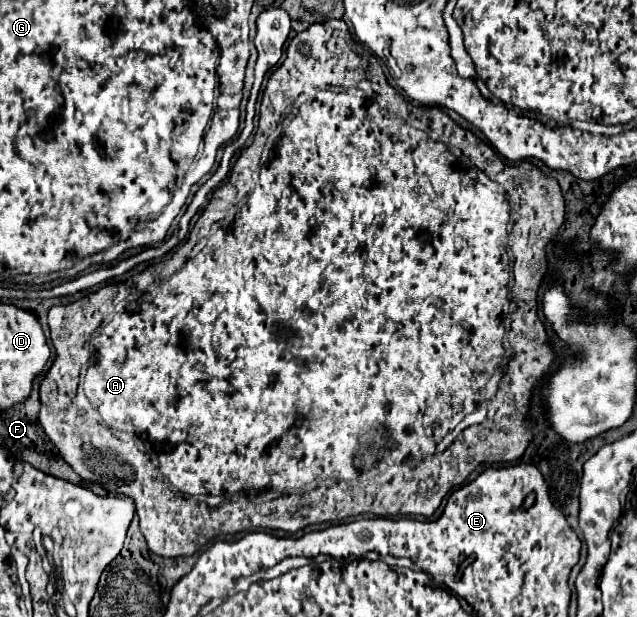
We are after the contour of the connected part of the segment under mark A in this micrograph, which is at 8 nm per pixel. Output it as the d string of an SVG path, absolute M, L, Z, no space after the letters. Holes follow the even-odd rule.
M326 20L326 22L316 22L312 24L308 30L296 34L286 50L286 60L282 62L280 68L274 70L274 74L268 80L268 86L264 90L262 102L260 102L260 126L254 134L254 140L248 148L242 148L236 164L232 166L232 174L228 178L228 182L224 186L220 186L210 202L204 206L202 216L198 218L196 226L192 228L192 232L188 234L188 238L182 242L182 246L178 246L178 250L174 250L174 254L170 258L160 260L158 264L152 264L150 268L146 268L142 274L132 276L128 282L124 284L106 284L102 286L102 290L90 292L88 296L80 298L78 302L66 304L66 306L52 306L48 312L48 326L50 326L50 340L52 346L56 348L56 358L50 366L50 370L42 376L40 380L40 402L42 402L42 412L38 416L38 422L42 424L46 436L52 440L52 444L58 448L60 456L74 468L74 472L82 478L88 480L92 484L100 484L104 486L108 492L112 494L124 494L130 496L136 504L136 514L140 518L140 530L148 542L148 548L158 554L158 556L170 556L170 558L178 558L178 556L192 556L194 552L198 552L202 546L206 546L208 542L212 542L216 536L226 536L226 534L238 534L238 532L250 532L250 530L284 530L284 532L298 532L310 524L322 524L322 522L336 522L336 520L344 520L350 516L360 516L360 514L373 514L374 516L425 516L431 517L438 506L442 504L444 496L462 486L462 482L468 478L470 472L476 470L478 464L492 464L492 462L512 462L518 460L526 446L532 440L532 432L528 430L528 422L524 420L528 416L528 404L530 404L530 396L534 386L538 386L538 382L542 378L548 376L548 368L552 364L552 348L546 342L546 328L540 322L538 314L536 314L536 292L538 286L546 274L546 248L550 244L548 236L556 234L556 230L562 226L564 222L564 198L560 192L560 186L554 178L544 176L536 166L528 164L528 162L516 162L516 164L504 164L504 160L484 142L480 140L476 134L468 129L462 128L455 123L443 110L436 107L420 108L424 112L416 114L416 106L408 104L388 82L386 76L382 72L382 68L376 64L376 58L370 56L368 52L358 50L358 42L354 42L352 34L348 32L348 26L344 20ZM488 176L492 180L496 180L498 184L504 186L506 194L502 188L494 188L488 184ZM544 222L552 222L552 226L556 226L556 230L546 230ZM506 242L510 252L514 254L514 264L512 264L512 272L514 272L514 284L508 292L508 280L510 280L510 260L506 254ZM510 296L512 302L516 302L516 310L512 312L512 328L508 334L508 342L512 348L510 354L510 364L506 366L498 392L496 396L490 400L488 404L488 416L486 402L484 400L484 386L488 382L488 374L494 374L494 370L500 366L502 356L504 356L504 348L502 348L502 338L506 334L506 330L502 328L502 318L508 312L510 306Z

